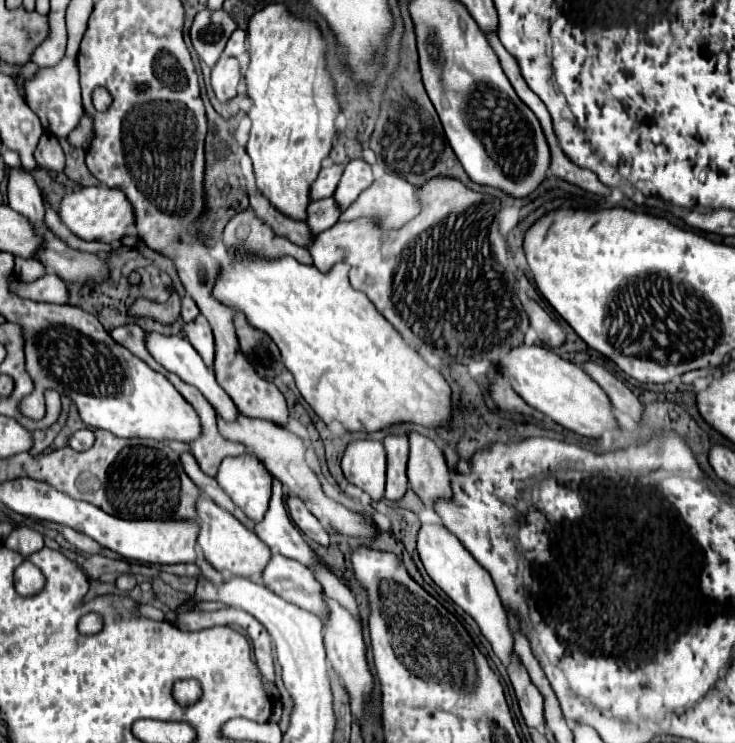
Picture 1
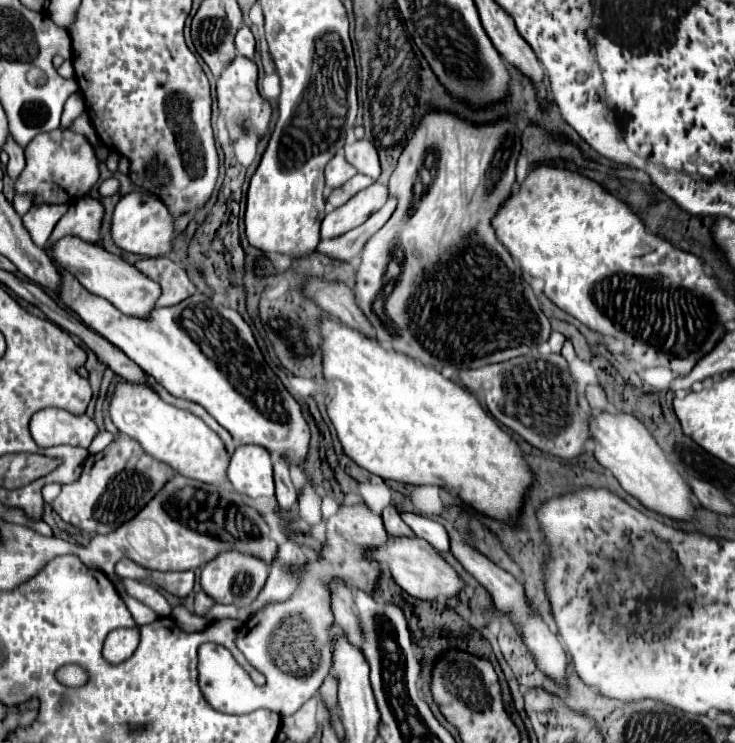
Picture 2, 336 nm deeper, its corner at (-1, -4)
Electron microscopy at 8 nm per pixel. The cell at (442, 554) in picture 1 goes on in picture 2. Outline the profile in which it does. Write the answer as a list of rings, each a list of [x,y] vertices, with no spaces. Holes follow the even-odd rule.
[[[400,513],[400,517],[414,531],[416,537],[426,539],[436,551],[446,553],[450,549],[448,547],[448,533],[438,521],[424,517],[424,515],[416,515],[416,513]]]

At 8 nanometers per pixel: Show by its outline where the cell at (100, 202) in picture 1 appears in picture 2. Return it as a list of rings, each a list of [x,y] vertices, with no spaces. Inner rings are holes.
[[[132,191],[124,195],[112,217],[112,239],[114,243],[130,253],[144,255],[144,257],[160,257],[172,253],[172,239],[174,239],[174,223],[168,207],[148,193]]]

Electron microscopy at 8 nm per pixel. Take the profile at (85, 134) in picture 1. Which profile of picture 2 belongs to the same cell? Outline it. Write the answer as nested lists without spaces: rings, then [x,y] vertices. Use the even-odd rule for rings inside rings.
[[[73,94],[66,99],[66,105],[64,105],[62,112],[62,125],[64,127],[70,127],[70,123],[85,111],[86,107],[80,103],[79,94]]]

